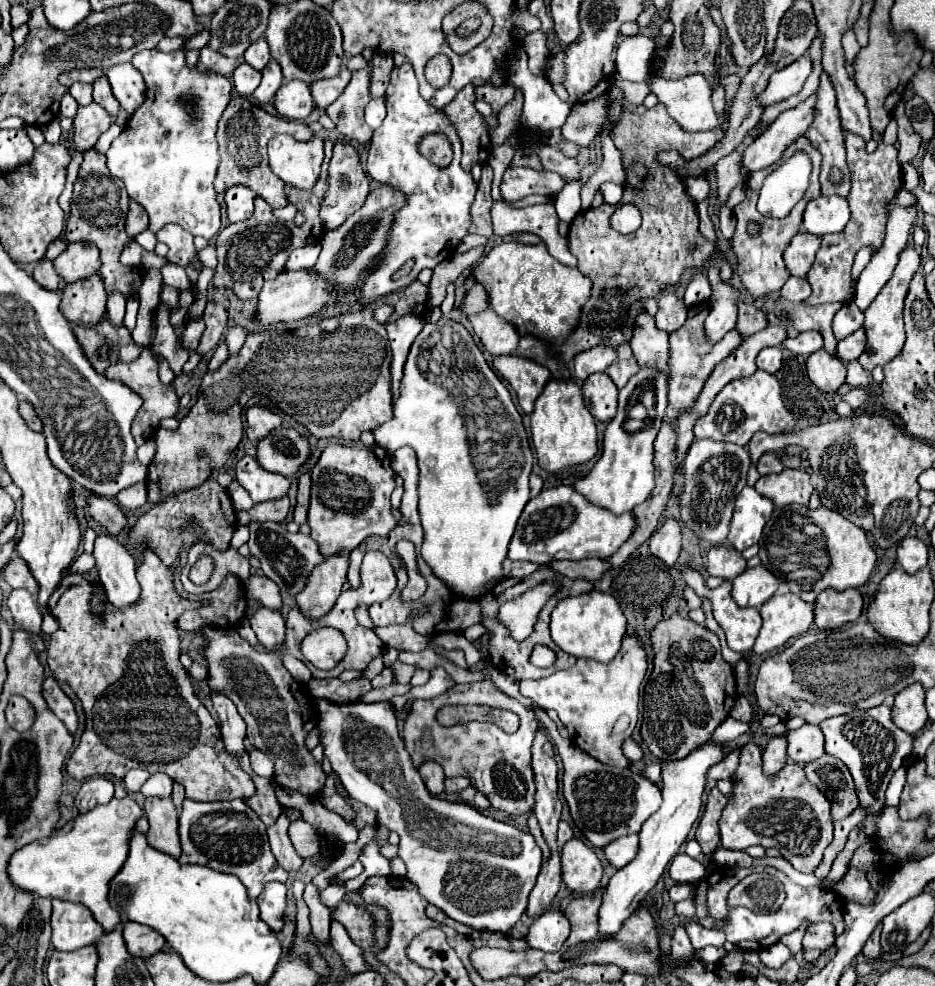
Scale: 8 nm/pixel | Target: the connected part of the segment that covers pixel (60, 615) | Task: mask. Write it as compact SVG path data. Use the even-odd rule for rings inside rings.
M150 548L140 550L138 558L138 582L142 596L138 604L126 608L114 608L110 602L102 616L90 610L90 600L102 596L102 584L90 574L68 574L62 578L58 588L48 600L50 612L60 622L56 634L50 636L48 644L48 666L56 682L66 682L82 702L86 728L82 732L78 748L70 754L66 772L76 780L86 780L88 776L110 774L122 780L132 768L146 770L150 774L164 772L172 780L186 788L186 796L196 802L214 800L234 800L250 798L254 794L254 784L238 762L226 754L220 728L216 720L208 714L204 704L194 696L190 676L180 664L180 636L176 630L176 618L187 610L199 609L202 603L188 602L174 592L175 568L162 566L162 560L150 552Z

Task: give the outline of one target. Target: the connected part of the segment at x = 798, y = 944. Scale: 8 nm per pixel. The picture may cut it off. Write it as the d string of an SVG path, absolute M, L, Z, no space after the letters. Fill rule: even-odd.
M798 928L798 930L794 930L794 932L786 934L786 936L782 936L782 944L786 944L794 955L802 950L802 938L804 938L804 932L806 932L806 928Z

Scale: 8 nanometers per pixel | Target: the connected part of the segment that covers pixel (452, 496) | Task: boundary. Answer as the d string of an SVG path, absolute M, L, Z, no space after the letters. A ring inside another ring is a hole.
M448 318L424 324L404 364L400 396L394 402L394 418L378 426L374 436L376 444L388 453L402 446L414 448L420 466L418 512L424 528L422 558L434 576L454 590L454 594L466 600L478 600L494 586L492 580L502 580L504 576L502 562L508 556L510 538L530 500L528 476L532 470L532 450L510 392L490 370L462 324Z

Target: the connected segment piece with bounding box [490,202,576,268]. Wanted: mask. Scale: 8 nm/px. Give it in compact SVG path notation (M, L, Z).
M492 202L490 214L496 236L508 236L516 232L538 234L556 260L572 268L576 266L574 254L570 252L566 238L558 234L558 216L552 204L514 208L506 202Z

